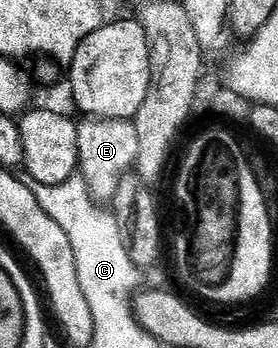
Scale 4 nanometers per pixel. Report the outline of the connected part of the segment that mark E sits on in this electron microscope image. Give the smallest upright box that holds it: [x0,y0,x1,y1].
[78,118,139,204]

